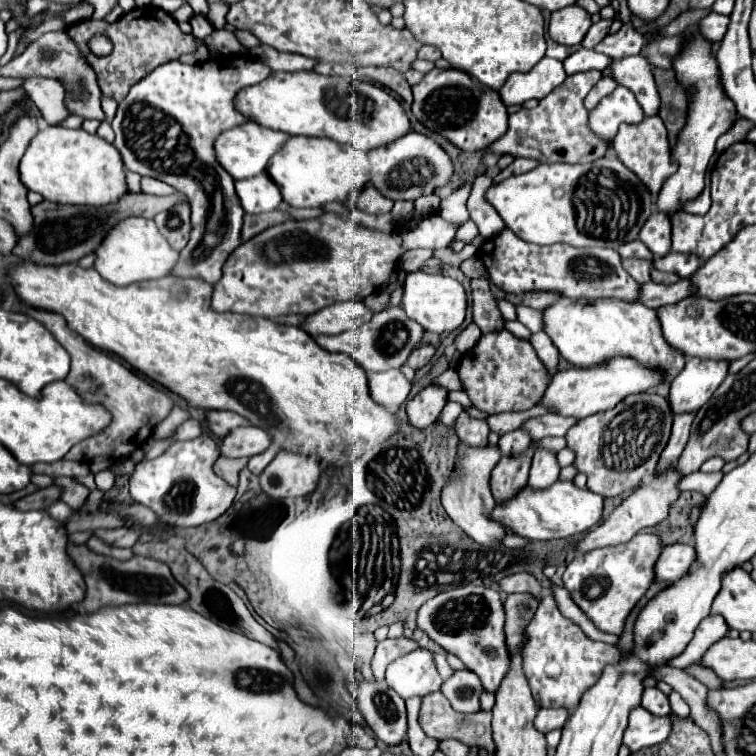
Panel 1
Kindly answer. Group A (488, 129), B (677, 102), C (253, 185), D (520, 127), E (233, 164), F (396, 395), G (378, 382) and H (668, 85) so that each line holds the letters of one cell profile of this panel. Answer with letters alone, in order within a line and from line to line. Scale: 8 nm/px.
A
B H
C
D
E
F G

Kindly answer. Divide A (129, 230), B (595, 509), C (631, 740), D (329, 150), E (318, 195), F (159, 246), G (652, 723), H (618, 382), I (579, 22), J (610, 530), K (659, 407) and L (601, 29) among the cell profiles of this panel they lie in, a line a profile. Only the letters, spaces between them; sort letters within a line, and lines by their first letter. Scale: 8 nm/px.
A F
B
C G
D E
H
I
J
K
L

